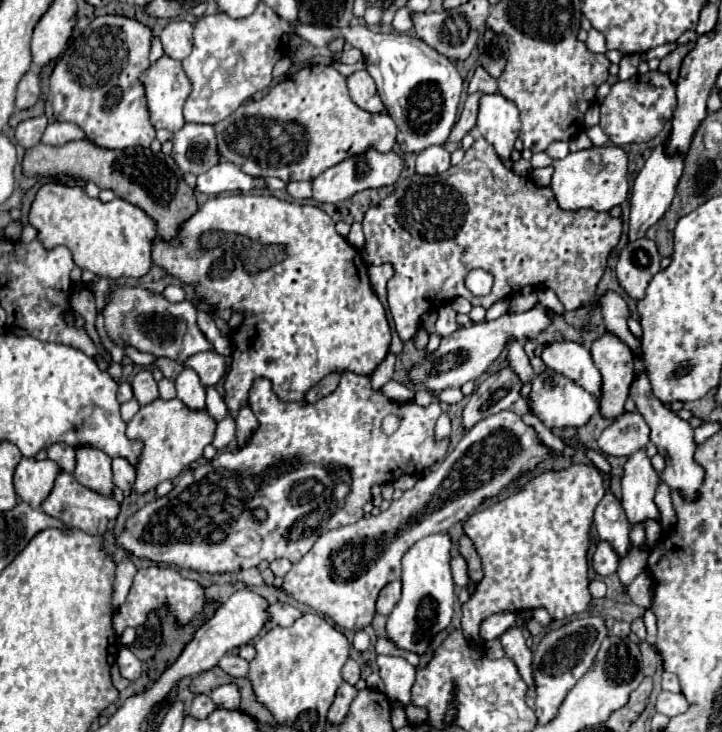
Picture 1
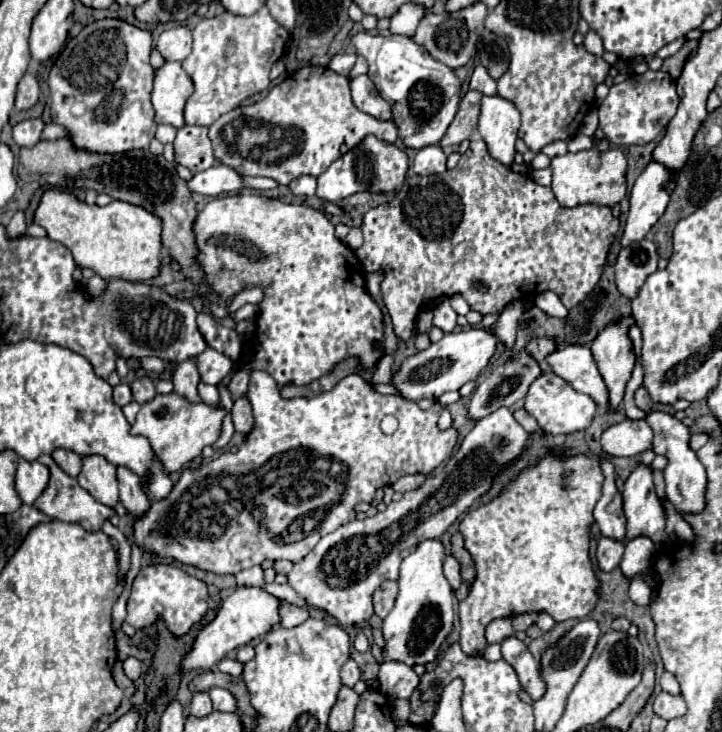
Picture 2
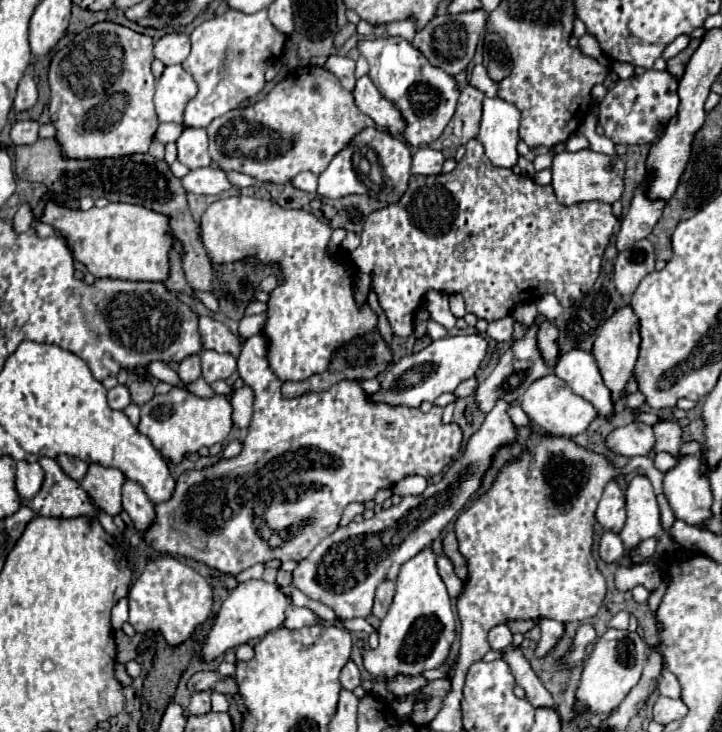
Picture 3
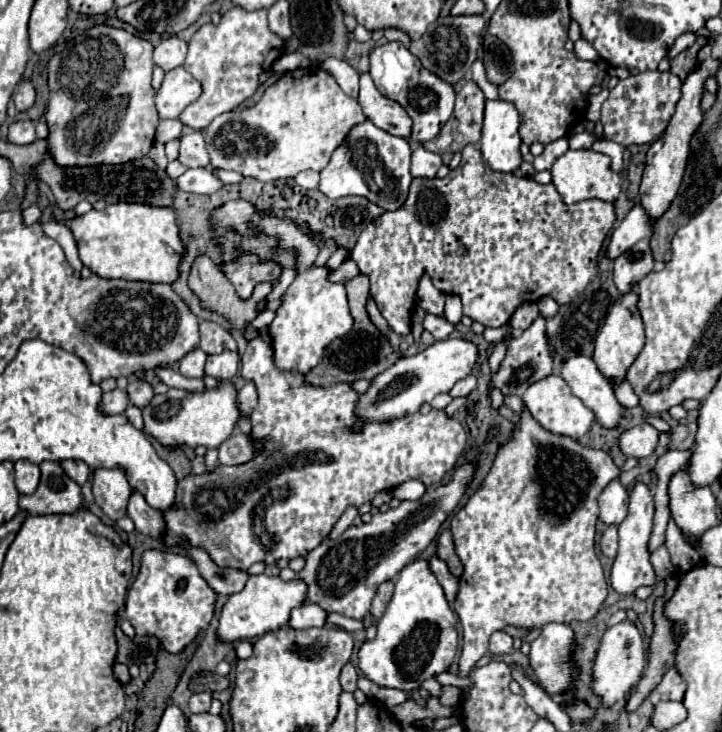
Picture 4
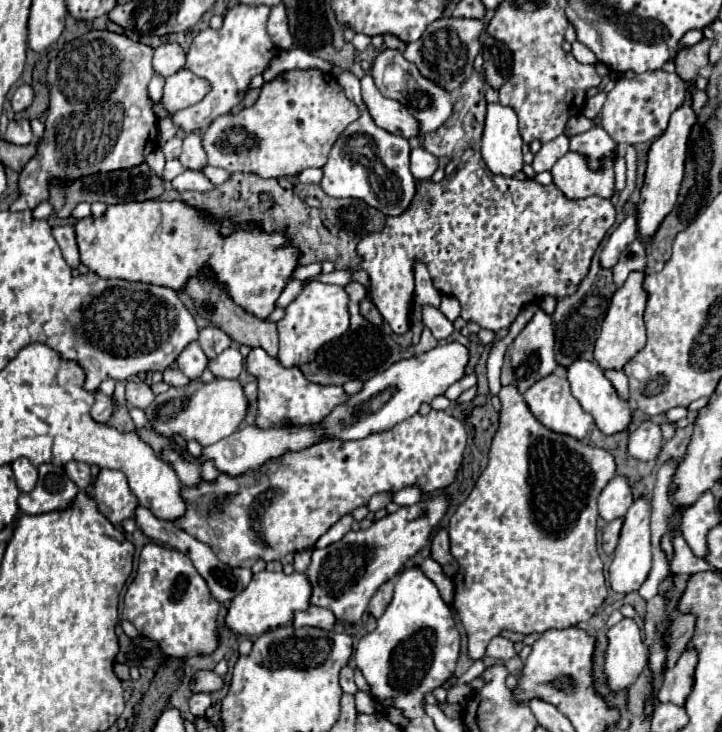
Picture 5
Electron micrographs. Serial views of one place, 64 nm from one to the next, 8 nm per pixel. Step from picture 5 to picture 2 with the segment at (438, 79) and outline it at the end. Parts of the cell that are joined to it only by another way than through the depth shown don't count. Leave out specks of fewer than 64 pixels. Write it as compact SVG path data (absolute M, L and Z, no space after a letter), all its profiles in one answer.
M476 2L476 4L462 8L458 12L444 12L444 14L430 12L420 20L414 40L420 46L424 46L436 60L440 60L446 66L456 70L458 66L464 66L472 58L476 42L478 42L478 34L482 34L482 30L484 30L486 16L488 16L488 8L484 2Z

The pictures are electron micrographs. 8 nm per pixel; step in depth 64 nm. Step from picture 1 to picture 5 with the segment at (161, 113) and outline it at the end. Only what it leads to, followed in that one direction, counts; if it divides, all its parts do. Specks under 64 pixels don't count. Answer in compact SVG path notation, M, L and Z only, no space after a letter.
M182 68L180 72L166 78L160 104L172 116L182 108L188 108L188 106L200 102L208 90L210 90L210 86L206 80L194 76L190 70Z

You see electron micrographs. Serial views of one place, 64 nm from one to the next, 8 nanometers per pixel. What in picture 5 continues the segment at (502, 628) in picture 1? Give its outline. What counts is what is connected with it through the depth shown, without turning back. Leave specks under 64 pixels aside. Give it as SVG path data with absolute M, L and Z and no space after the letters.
M494 636L488 644L488 650L486 650L486 656L498 658L498 660L510 660L514 654L516 654L514 644L504 636Z

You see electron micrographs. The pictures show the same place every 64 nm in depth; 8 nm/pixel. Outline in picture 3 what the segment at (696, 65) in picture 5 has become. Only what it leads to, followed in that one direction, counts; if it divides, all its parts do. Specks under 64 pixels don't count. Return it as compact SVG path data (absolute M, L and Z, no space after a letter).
M701 38L692 39L684 51L680 52L677 56L674 56L674 58L670 58L670 60L668 60L666 70L668 70L668 72L674 76L674 78L678 80L682 78L686 65L690 60L690 56L692 56L692 54L696 51L701 41Z

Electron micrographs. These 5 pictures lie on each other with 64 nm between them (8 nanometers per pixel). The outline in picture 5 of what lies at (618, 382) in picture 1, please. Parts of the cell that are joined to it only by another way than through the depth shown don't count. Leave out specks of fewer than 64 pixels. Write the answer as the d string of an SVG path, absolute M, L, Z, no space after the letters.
M632 272L624 286L618 288L616 294L612 296L608 314L602 322L602 330L594 346L594 360L602 370L622 370L624 364L628 364L628 360L632 360L632 356L636 356L646 344L646 326L642 320L646 292L642 288L642 278L644 278L642 272Z

